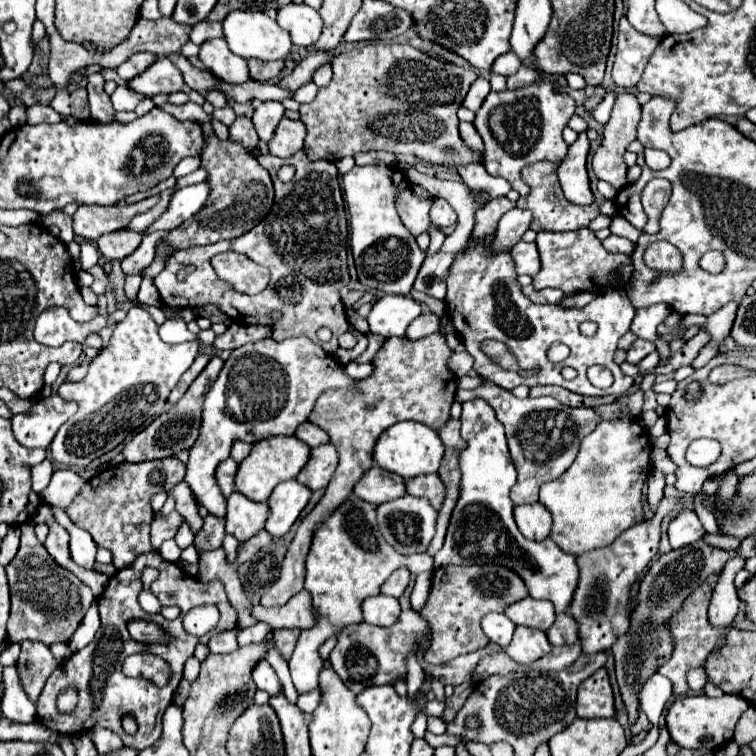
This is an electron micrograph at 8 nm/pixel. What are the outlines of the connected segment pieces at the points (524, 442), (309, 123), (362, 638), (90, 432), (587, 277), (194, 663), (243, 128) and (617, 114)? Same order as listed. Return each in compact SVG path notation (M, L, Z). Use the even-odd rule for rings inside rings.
M483 380L481 386L473 390L457 390L457 400L463 404L465 400L483 398L489 402L495 412L497 420L503 422L507 430L507 442L511 450L513 464L519 472L517 484L511 490L513 504L533 504L537 502L539 488L543 482L557 480L575 460L581 440L595 430L595 426L601 422L599 414L591 408L571 408L561 404L555 398L515 398L509 390L499 388L497 384Z
M367 44L363 48L355 48L351 52L339 54L331 60L333 80L327 88L321 88L317 98L311 104L301 104L301 122L307 126L305 146L307 158L311 160L329 160L337 162L345 156L355 156L355 164L397 164L395 154L413 154L431 164L443 164L451 168L459 168L471 162L481 162L481 152L471 150L459 136L459 120L457 110L477 78L473 70L465 70L461 66L441 62L431 58L425 52L419 52L411 46L401 44ZM397 64L397 96L389 96L389 72Z
M403 610L399 622L389 628L373 626L367 622L345 626L339 632L337 646L333 648L329 662L333 670L339 674L343 684L353 692L359 694L371 686L395 684L395 680L407 676L407 658L413 654L417 656L421 640L429 638L429 622L421 618L415 610Z
M133 306L125 320L113 330L105 348L89 364L87 376L78 383L63 383L58 394L75 400L79 410L69 418L51 442L51 456L69 468L83 470L101 454L119 446L127 434L149 426L165 408L169 392L199 354L199 342L167 344L157 334L157 324L149 312Z
M581 228L573 232L539 232L537 234L537 250L541 256L541 270L533 276L535 290L541 288L559 288L565 294L573 292L593 292L605 294L611 290L619 290L619 268L625 264L633 264L627 254L613 254L601 246L601 240L593 230Z
M191 656L187 662L185 662L185 670L183 670L183 678L187 682L195 682L195 678L199 676L199 660L195 656Z
M239 116L231 126L229 126L229 140L241 144L249 154L255 154L259 148L259 138L255 134L255 128L251 126L251 120L245 116Z
M621 92L617 96L617 100L615 100L611 120L605 124L601 146L597 148L597 152L593 156L593 170L595 170L597 178L609 182L617 190L627 186L627 164L623 162L623 152L637 138L637 124L639 124L639 120L641 120L641 106L639 106L637 98L631 92Z

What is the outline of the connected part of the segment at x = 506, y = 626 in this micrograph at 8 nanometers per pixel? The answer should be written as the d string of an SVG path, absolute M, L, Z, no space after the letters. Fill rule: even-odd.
M491 612L491 614L487 614L487 616L483 618L481 626L483 626L485 636L487 636L491 642L499 644L501 648L507 648L507 646L509 646L511 636L513 636L513 632L515 632L515 624L513 624L505 614L501 614L501 612Z

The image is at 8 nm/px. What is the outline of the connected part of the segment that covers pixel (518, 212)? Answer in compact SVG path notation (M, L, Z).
M513 208L513 210L505 212L495 230L495 240L491 242L491 250L495 250L495 254L501 254L501 252L509 250L511 246L515 246L521 240L521 236L527 232L529 222L531 222L529 210Z

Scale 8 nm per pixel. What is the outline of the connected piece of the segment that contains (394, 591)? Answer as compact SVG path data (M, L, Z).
M395 570L395 574L391 574L391 578L383 584L383 594L387 596L395 596L395 598L401 598L405 588L409 586L409 580L411 580L411 574L407 570Z

